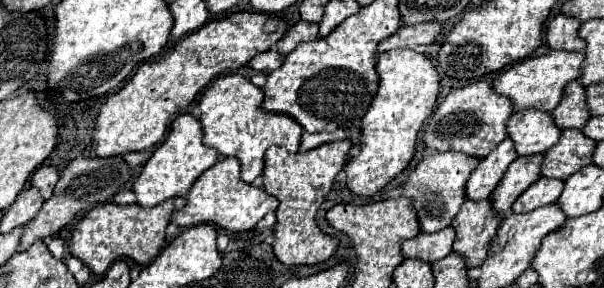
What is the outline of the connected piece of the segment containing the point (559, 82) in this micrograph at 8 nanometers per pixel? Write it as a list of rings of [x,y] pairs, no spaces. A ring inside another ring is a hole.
[[[549,51],[547,55],[541,57],[529,57],[507,71],[503,71],[499,77],[493,79],[493,89],[495,93],[511,99],[513,111],[523,111],[523,109],[541,109],[551,113],[555,105],[559,105],[563,89],[569,81],[579,79],[579,67],[583,61],[583,53],[569,53],[569,51]]]

